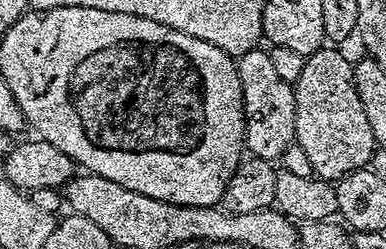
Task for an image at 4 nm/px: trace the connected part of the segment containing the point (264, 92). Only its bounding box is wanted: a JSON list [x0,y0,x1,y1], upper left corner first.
[236,49,296,160]

